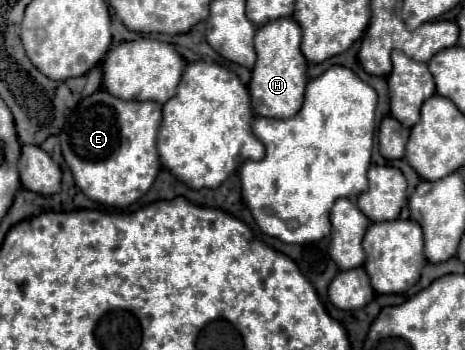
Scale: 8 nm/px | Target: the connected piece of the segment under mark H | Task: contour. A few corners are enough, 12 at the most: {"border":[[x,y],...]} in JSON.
{"border":[[294,18],[258,28],[248,84],[258,116],[290,118],[308,62]]}

